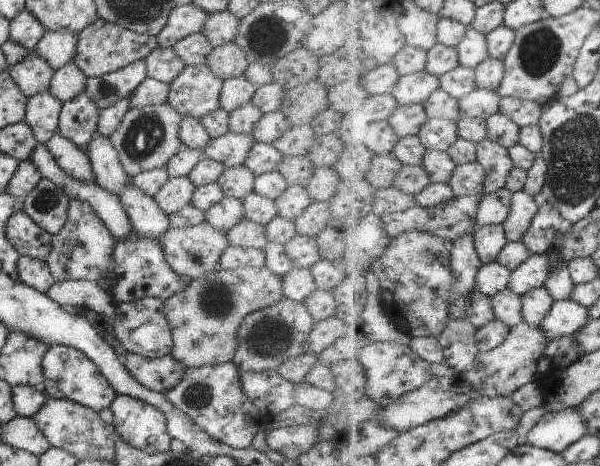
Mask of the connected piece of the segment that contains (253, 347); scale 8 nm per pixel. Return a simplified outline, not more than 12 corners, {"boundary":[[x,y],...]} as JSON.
{"boundary":[[282,298],[236,330],[239,369],[277,371],[308,352],[315,325]]}

